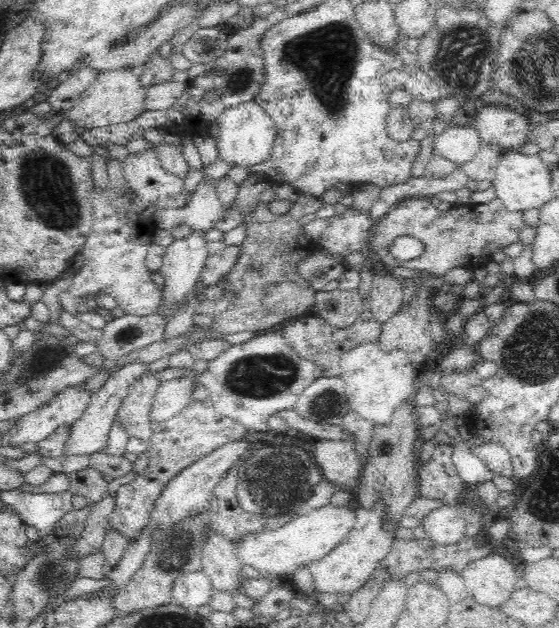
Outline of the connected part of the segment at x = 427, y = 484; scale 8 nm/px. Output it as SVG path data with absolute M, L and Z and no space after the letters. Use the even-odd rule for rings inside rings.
M435 443L432 458L419 463L417 472L419 497L442 499L446 506L456 506L458 497L464 495L467 484L461 480L453 460L453 444Z

